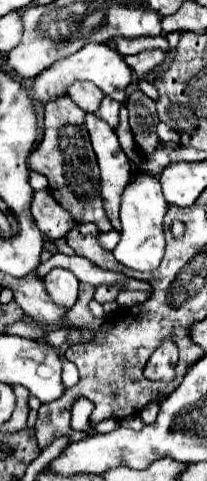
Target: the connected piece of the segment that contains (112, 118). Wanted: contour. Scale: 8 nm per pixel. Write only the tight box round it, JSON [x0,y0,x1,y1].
[97,96,121,128]

